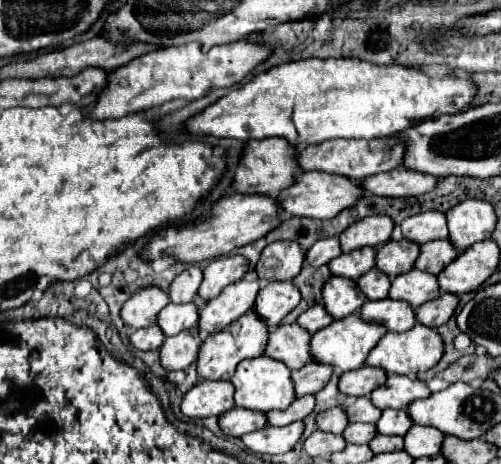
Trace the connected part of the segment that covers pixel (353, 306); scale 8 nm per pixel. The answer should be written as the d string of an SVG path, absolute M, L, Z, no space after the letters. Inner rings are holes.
M330 277L322 289L324 307L334 319L342 319L350 313L358 313L360 307L366 301L366 295L358 289L356 281L350 281L348 277Z

